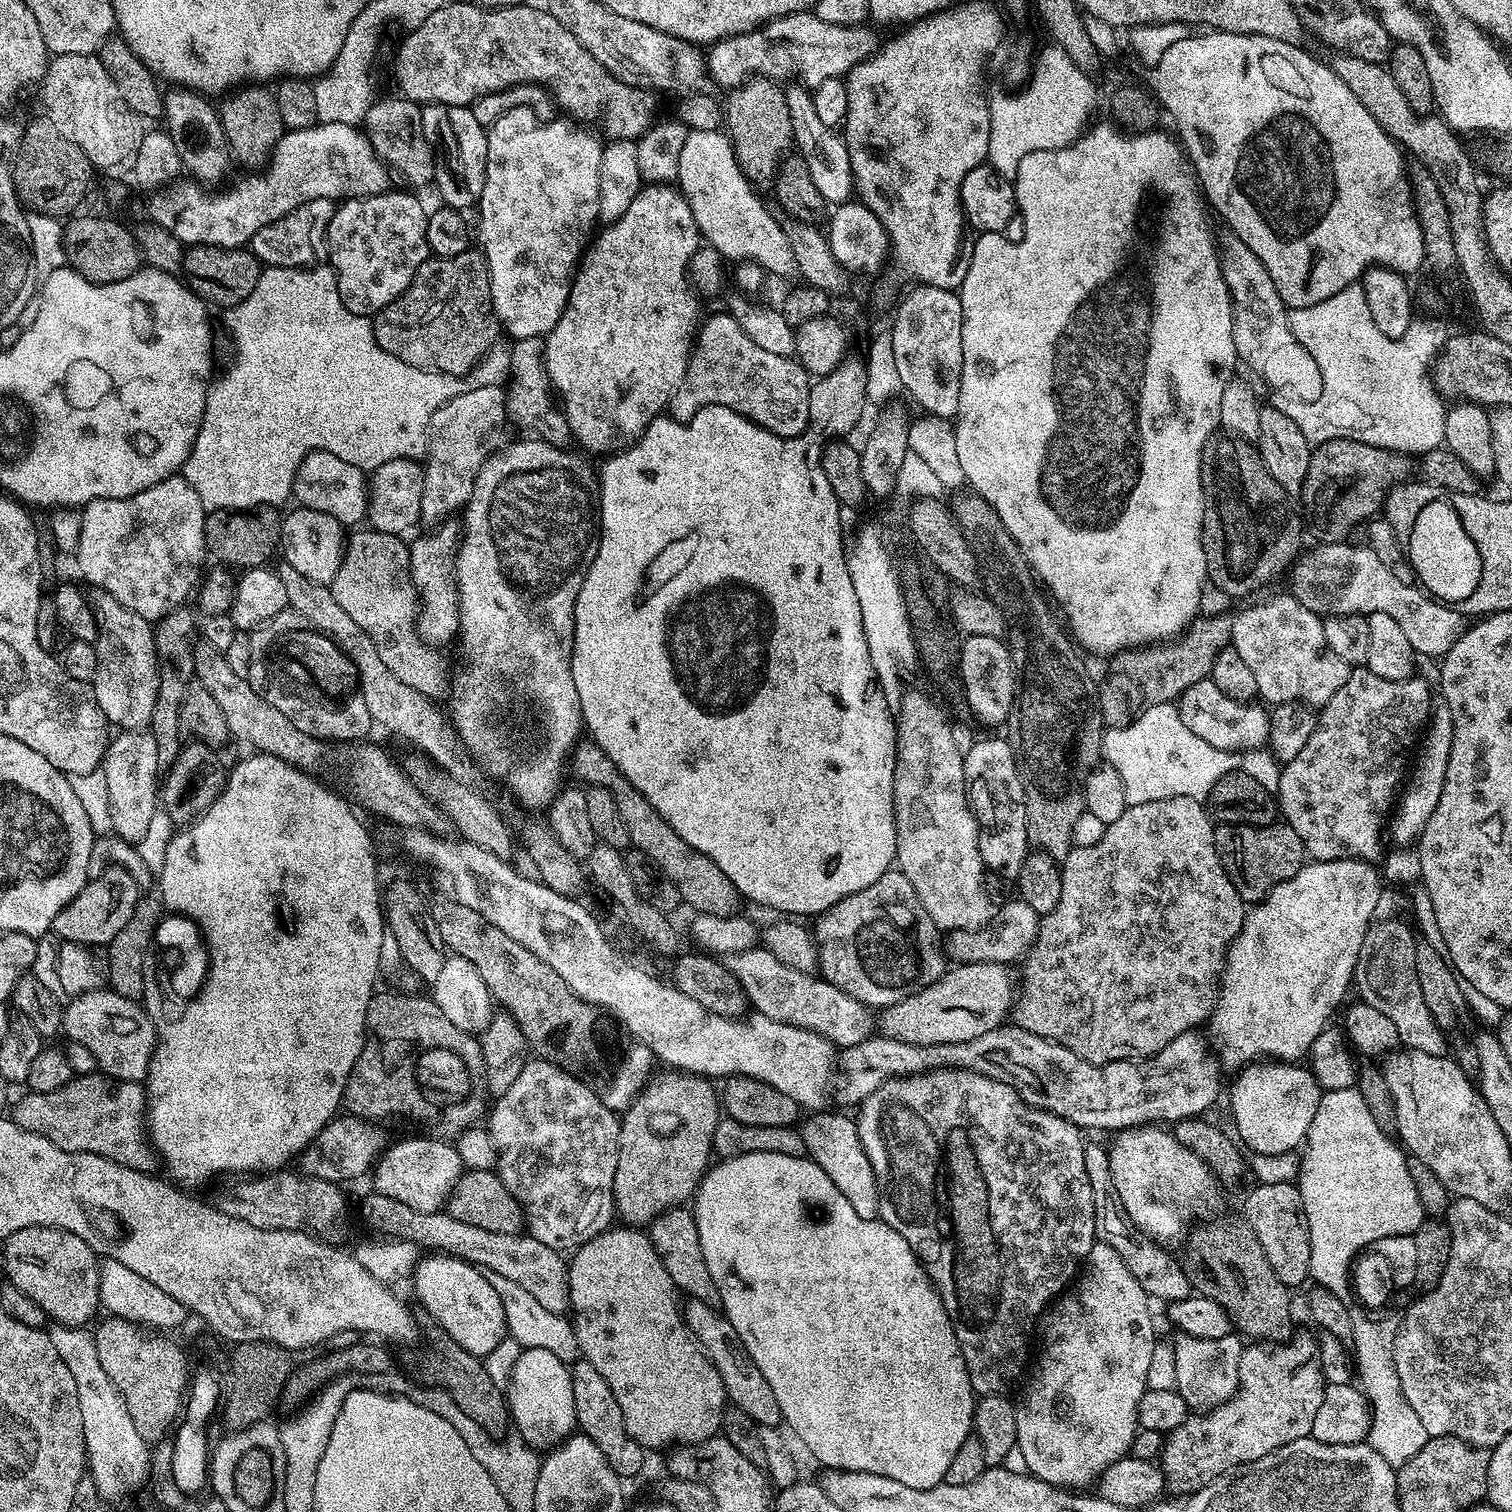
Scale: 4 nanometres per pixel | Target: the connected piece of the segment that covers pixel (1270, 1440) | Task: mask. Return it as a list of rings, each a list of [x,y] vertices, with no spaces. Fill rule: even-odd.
[[[1296,1334],[1287,1342],[1249,1343],[1238,1362],[1238,1382],[1239,1388],[1224,1404],[1201,1411],[1199,1414],[1190,1414],[1186,1422],[1182,1422],[1182,1426],[1167,1433],[1164,1451],[1159,1457],[1158,1464],[1169,1489],[1184,1492],[1180,1494],[1194,1493],[1214,1482],[1214,1478],[1224,1476],[1242,1464],[1266,1458],[1266,1454],[1282,1446],[1290,1446],[1290,1442],[1298,1442],[1298,1438],[1312,1435],[1314,1418],[1318,1414],[1318,1406],[1322,1406],[1326,1387],[1321,1345],[1314,1337]]]

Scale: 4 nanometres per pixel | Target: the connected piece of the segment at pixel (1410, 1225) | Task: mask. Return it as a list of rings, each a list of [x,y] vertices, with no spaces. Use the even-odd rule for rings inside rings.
[[[1356,1086],[1325,1091],[1321,1095],[1303,1152],[1304,1161],[1301,1159],[1298,1164],[1298,1187],[1310,1222],[1310,1276],[1317,1285],[1338,1294],[1345,1304],[1349,1295],[1350,1268],[1361,1250],[1367,1244],[1378,1242],[1378,1238],[1411,1236],[1424,1223],[1426,1213],[1418,1198],[1418,1190],[1414,1190],[1414,1178],[1410,1178],[1409,1157],[1374,1120],[1366,1098]]]

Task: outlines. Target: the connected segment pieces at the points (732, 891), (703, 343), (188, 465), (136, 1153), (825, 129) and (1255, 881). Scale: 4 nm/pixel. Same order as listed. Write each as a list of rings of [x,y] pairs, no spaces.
[[[591,742],[579,743],[570,758],[570,772],[571,775],[573,772],[578,779],[585,780],[585,782],[580,781],[585,785],[610,790],[610,794],[618,806],[618,814],[622,814],[622,822],[626,822],[626,830],[630,830],[631,847],[635,851],[646,854],[646,858],[650,858],[650,862],[654,862],[654,866],[658,866],[658,870],[662,870],[662,874],[666,874],[666,878],[670,878],[670,882],[674,882],[674,886],[678,886],[681,901],[685,905],[689,904],[694,910],[693,913],[702,916],[734,916],[741,911],[742,897],[740,891],[734,886],[734,882],[730,882],[730,878],[726,878],[726,874],[722,874],[722,870],[718,870],[718,866],[713,860],[706,858],[706,854],[694,850],[694,846],[690,846],[690,842],[686,842],[686,838],[682,838],[678,834],[678,830],[674,830],[674,826],[670,826],[670,822],[666,822],[666,818],[662,818],[662,814],[658,814],[658,810],[654,810],[654,806],[650,806],[650,802],[646,802],[644,795],[620,773],[618,766],[614,766],[614,762],[610,762],[610,758],[598,745]]]
[[[731,314],[723,315],[699,325],[686,374],[668,400],[667,415],[686,422],[706,406],[726,406],[778,438],[800,438],[810,418],[808,371],[791,355],[762,350]]]
[[[313,266],[311,268],[269,268],[265,267],[258,278],[258,286],[254,286],[254,294],[238,306],[227,309],[223,313],[224,324],[236,343],[236,361],[232,369],[221,378],[217,384],[213,383],[208,389],[208,397],[204,400],[204,417],[198,430],[198,438],[190,450],[182,469],[182,475],[186,483],[198,494],[205,510],[218,508],[253,508],[259,504],[270,504],[273,506],[283,505],[284,499],[292,496],[294,486],[294,474],[298,466],[304,461],[309,452],[329,452],[338,454],[342,462],[350,462],[350,466],[358,466],[365,470],[371,470],[382,466],[382,462],[394,462],[395,460],[423,461],[428,455],[428,433],[432,427],[434,414],[448,400],[460,396],[463,392],[469,392],[482,386],[500,386],[507,381],[512,367],[511,347],[506,343],[497,342],[477,362],[472,371],[464,376],[451,376],[445,372],[427,372],[418,366],[410,366],[402,362],[402,358],[394,358],[394,354],[386,354],[382,346],[374,338],[372,321],[369,317],[350,314],[338,294],[338,282],[336,281],[336,269],[331,266]]]
[[[97,1070],[85,1076],[73,1075],[72,1081],[62,1090],[50,1090],[50,1094],[25,1091],[20,1101],[10,1108],[10,1119],[22,1130],[38,1134],[54,1146],[71,1152],[89,1152],[102,1158],[110,1158],[123,1168],[138,1170],[145,1174],[155,1173],[158,1168],[158,1157],[150,1143],[146,1131],[146,1088],[143,1083],[134,1080],[115,1080],[113,1076],[105,1076]]]
[[[789,87],[784,94],[786,106],[790,106],[790,126],[795,151],[810,169],[810,179],[814,181],[818,194],[822,194],[822,198],[829,205],[843,204],[854,192],[850,154],[846,150],[846,142],[837,129],[824,125],[818,119],[811,91],[807,87],[799,87],[792,89]]]
[[[1277,822],[1258,826],[1257,824],[1222,824],[1217,823],[1216,849],[1224,872],[1230,878],[1238,894],[1246,902],[1259,902],[1264,899],[1278,882],[1294,878],[1298,870],[1306,863],[1306,853],[1302,838],[1287,822]]]

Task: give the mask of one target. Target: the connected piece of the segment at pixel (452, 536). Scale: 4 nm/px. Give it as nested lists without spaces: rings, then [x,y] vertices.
[[[449,518],[443,524],[428,530],[425,536],[411,541],[408,549],[408,569],[412,575],[412,585],[416,588],[418,607],[416,610],[416,633],[421,642],[437,650],[444,650],[453,643],[459,631],[460,611],[456,599],[456,549],[462,535],[462,528],[455,519]]]

